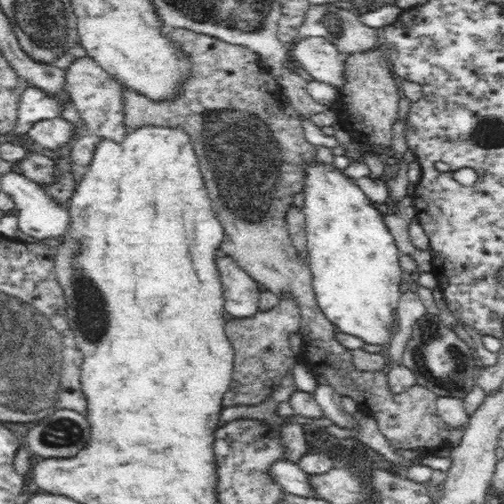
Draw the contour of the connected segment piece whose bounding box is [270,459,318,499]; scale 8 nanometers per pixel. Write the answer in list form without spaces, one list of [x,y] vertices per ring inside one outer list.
[[[277,460],[270,466],[270,475],[276,483],[288,494],[302,496],[304,498],[317,498],[314,487],[310,485],[309,474],[292,461]]]

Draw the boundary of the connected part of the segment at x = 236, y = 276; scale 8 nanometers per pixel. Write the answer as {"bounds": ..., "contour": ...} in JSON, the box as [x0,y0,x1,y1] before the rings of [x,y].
{"bounds":[217,256,261,319],"contour":[[[218,256],[217,269],[224,289],[225,311],[239,319],[258,312],[258,295],[261,290],[252,278],[231,256]]]}

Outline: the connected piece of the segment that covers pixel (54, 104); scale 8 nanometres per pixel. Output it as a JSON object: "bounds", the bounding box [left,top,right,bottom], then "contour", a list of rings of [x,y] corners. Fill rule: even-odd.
{"bounds":[10,85,63,136],"contour":[[[29,85],[24,89],[22,97],[19,97],[17,124],[10,134],[17,136],[27,134],[36,122],[59,118],[62,110],[63,104],[59,98],[45,94],[38,87]]]}

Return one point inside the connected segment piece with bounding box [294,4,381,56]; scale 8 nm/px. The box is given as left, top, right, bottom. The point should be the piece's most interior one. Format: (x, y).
(341, 27)

